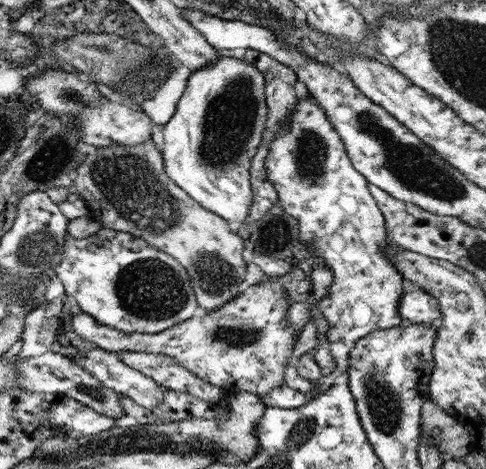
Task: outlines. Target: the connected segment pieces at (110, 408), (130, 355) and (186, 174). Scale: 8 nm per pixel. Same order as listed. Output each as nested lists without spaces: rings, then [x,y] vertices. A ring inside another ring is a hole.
[[[47,351],[40,356],[21,358],[15,361],[14,368],[19,374],[17,383],[20,388],[35,393],[56,393],[69,396],[108,418],[119,419],[125,415],[119,394],[115,390],[104,386],[86,369],[80,368],[74,359]]]
[[[120,352],[122,362],[129,368],[139,370],[153,378],[162,387],[176,392],[193,394],[200,400],[221,400],[223,393],[219,386],[212,386],[182,367],[172,357],[144,352]]]
[[[221,56],[214,62],[211,62],[208,66],[203,66],[198,70],[192,72],[187,80],[186,90],[177,102],[177,107],[174,116],[167,122],[162,130],[164,137],[163,152],[163,165],[166,174],[182,189],[188,193],[190,198],[193,198],[198,204],[205,207],[206,210],[214,212],[218,216],[224,218],[230,222],[232,226],[241,225],[242,222],[246,222],[245,218],[248,218],[250,207],[253,201],[253,190],[251,189],[251,174],[250,167],[253,156],[257,153],[260,141],[262,140],[262,133],[266,129],[267,121],[267,104],[265,95],[265,80],[263,74],[248,64],[245,60],[232,59],[231,57]]]

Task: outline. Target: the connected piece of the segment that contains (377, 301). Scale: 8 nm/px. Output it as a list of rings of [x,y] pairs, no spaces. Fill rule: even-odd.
[[[311,94],[307,99],[297,102],[291,120],[282,127],[282,131],[270,141],[270,150],[265,160],[267,177],[276,189],[284,212],[297,220],[302,243],[315,246],[317,257],[322,257],[329,266],[328,269],[333,272],[332,285],[317,306],[328,322],[328,350],[336,362],[336,369],[328,376],[316,380],[317,386],[311,392],[304,392],[312,400],[317,394],[330,390],[334,379],[348,369],[350,350],[357,340],[376,330],[388,330],[406,324],[400,317],[400,300],[409,283],[385,256],[388,244],[385,241],[385,215],[369,191],[369,182],[352,166],[340,135],[334,131],[325,112]]]

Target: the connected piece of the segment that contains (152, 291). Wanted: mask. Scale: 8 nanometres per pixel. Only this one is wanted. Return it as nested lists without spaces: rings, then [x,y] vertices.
[[[101,227],[98,235],[73,239],[68,233],[62,260],[56,268],[66,294],[95,321],[108,328],[128,334],[157,334],[194,317],[198,302],[187,270],[169,254],[150,246],[146,241],[128,233]]]

